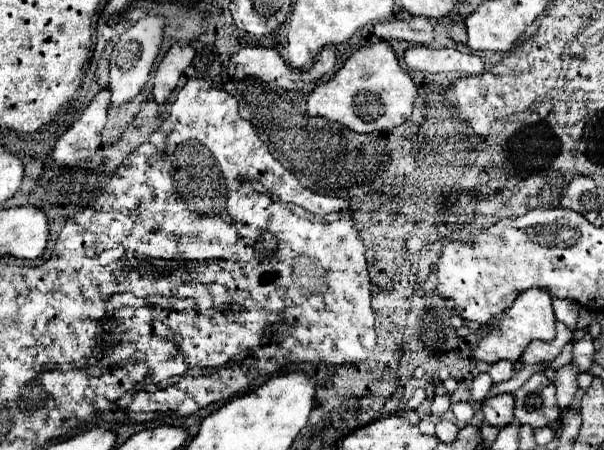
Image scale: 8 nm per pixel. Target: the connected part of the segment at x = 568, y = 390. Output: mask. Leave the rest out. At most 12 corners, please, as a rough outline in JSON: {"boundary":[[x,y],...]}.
{"boundary":[[572,363],[558,369],[554,385],[560,409],[572,405],[578,373]]}

